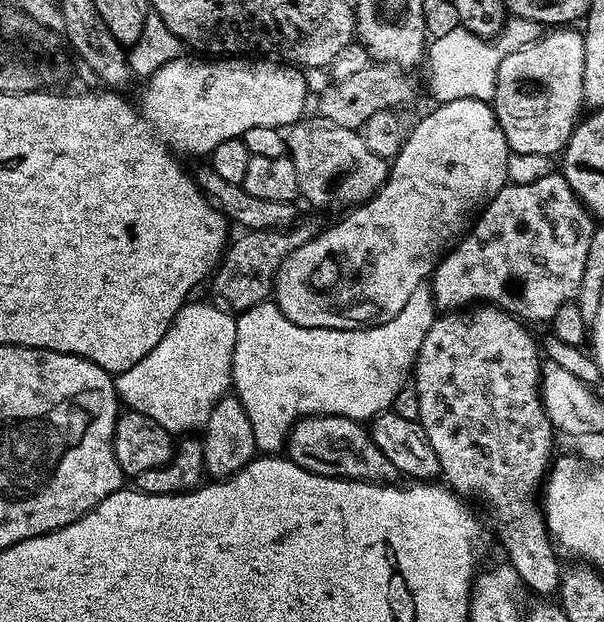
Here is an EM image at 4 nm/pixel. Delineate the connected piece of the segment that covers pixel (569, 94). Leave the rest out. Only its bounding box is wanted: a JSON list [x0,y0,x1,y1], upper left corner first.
[491,26,584,156]

